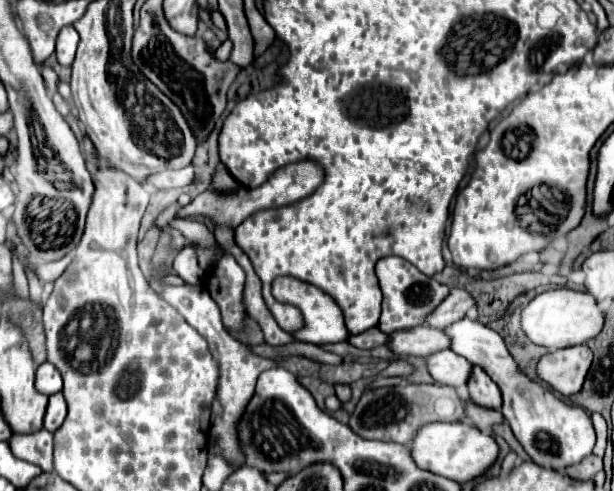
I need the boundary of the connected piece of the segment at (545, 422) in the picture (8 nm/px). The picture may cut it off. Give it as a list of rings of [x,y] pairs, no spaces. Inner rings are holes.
[[[468,316],[446,326],[442,332],[450,338],[450,350],[464,356],[470,364],[482,366],[490,378],[498,382],[504,400],[502,414],[510,424],[516,440],[538,466],[564,472],[568,466],[574,466],[592,454],[596,436],[588,412],[580,406],[570,406],[558,400],[550,390],[546,392],[538,382],[532,382],[522,372],[518,372],[498,332],[490,330],[478,320],[470,320]]]

